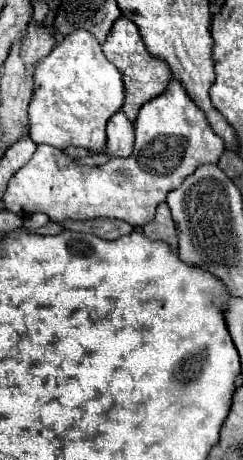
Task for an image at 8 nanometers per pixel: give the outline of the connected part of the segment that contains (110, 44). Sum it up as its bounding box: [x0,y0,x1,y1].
[102,17,172,121]

